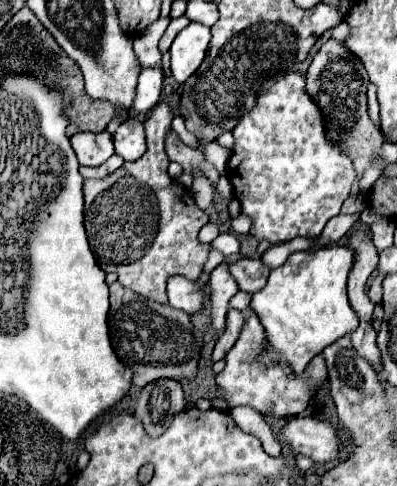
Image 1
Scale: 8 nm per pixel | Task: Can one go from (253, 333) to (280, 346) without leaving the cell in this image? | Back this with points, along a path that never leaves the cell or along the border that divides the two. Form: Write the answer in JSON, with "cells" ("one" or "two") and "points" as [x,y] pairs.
{"cells":"two","points":[[255,314],[264,328],[266,340],[258,357]]}

